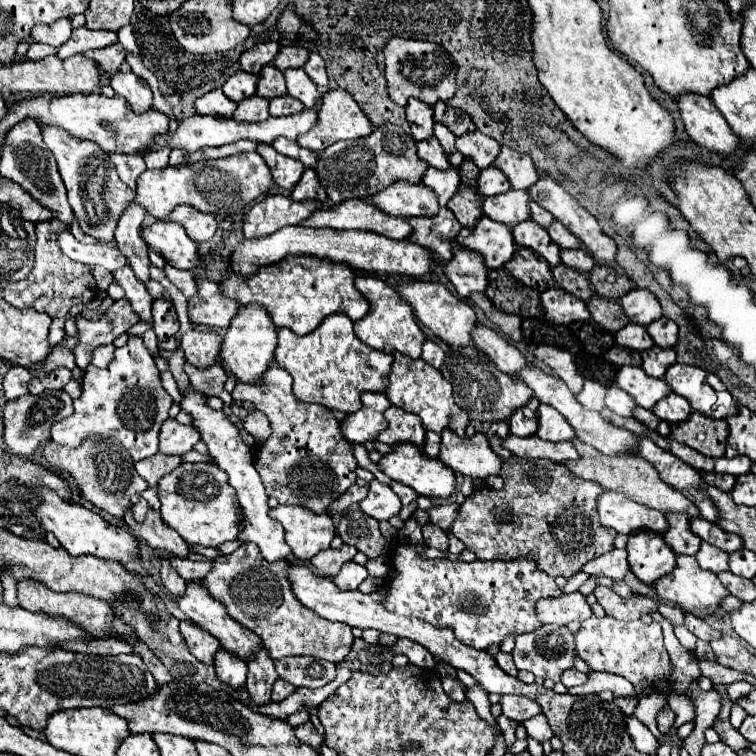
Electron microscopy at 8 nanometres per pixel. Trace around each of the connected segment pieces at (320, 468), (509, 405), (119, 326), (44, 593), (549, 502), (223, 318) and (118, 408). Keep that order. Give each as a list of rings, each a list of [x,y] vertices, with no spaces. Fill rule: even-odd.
[[[269,367],[259,385],[239,381],[231,395],[235,401],[251,401],[273,427],[273,435],[263,445],[253,447],[255,469],[263,479],[267,495],[283,505],[301,505],[315,513],[325,513],[355,483],[357,461],[333,413],[317,403],[299,401],[291,391],[291,383],[293,379],[285,369]]]
[[[461,347],[461,349],[453,349],[451,353],[447,353],[441,373],[453,385],[455,403],[467,411],[469,419],[499,421],[499,423],[481,425],[481,433],[487,437],[497,435],[505,439],[509,435],[509,425],[505,421],[513,415],[515,409],[525,407],[529,399],[533,397],[533,391],[525,383],[519,383],[511,379],[509,375],[505,375],[503,371],[499,371],[493,365],[493,361],[489,361],[489,357],[485,357],[485,353],[477,351],[475,347]]]
[[[127,297],[117,299],[97,321],[85,319],[83,315],[75,315],[75,337],[79,345],[73,347],[73,355],[77,367],[85,369],[91,363],[91,355],[97,347],[113,343],[115,337],[127,333],[127,329],[135,323],[139,323],[139,317],[137,313],[133,313]]]
[[[25,579],[25,581],[19,581],[19,605],[21,605],[23,609],[43,611],[43,613],[49,613],[49,615],[55,615],[55,617],[65,617],[67,621],[73,621],[75,625],[83,625],[83,629],[85,629],[91,637],[95,637],[95,639],[111,639],[111,637],[123,639],[123,641],[127,641],[127,643],[131,645],[133,653],[139,655],[139,657],[145,661],[145,665],[147,665],[149,673],[155,677],[157,685],[165,685],[165,683],[171,681],[171,675],[169,675],[169,671],[165,669],[165,665],[153,655],[151,649],[147,649],[147,645],[145,645],[143,641],[137,639],[135,629],[133,629],[131,625],[123,623],[123,621],[113,613],[111,605],[109,605],[107,601],[89,597],[89,595],[85,595],[85,593],[53,593],[51,589],[45,589],[45,585],[41,585],[39,581],[29,581],[29,579]]]
[[[505,459],[501,477],[505,479],[503,491],[491,487],[477,489],[459,507],[451,527],[451,533],[463,541],[465,549],[475,553],[479,559],[537,557],[537,565],[541,565],[545,573],[569,579],[585,565],[585,561],[613,549],[617,533],[605,529],[597,517],[597,497],[605,491],[601,485],[581,479],[563,463],[549,459]],[[493,509],[513,511],[513,521],[499,523]]]
[[[195,277],[195,281],[197,281],[197,295],[189,299],[189,319],[195,325],[203,323],[227,329],[231,319],[237,315],[239,305],[235,301],[229,301],[227,297],[221,297],[219,283],[201,277]]]
[[[129,335],[129,341],[121,349],[115,349],[115,359],[105,369],[89,365],[85,369],[81,385],[81,397],[73,399],[75,413],[63,421],[57,421],[51,429],[51,439],[55,443],[79,447],[87,435],[117,437],[129,451],[133,461],[147,459],[159,451],[159,427],[167,419],[173,399],[163,389],[159,369],[155,367],[151,353],[143,345],[141,335]]]

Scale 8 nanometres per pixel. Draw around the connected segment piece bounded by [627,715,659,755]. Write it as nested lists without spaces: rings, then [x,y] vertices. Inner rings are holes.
[[[633,715],[627,717],[627,731],[629,731],[629,735],[631,735],[631,739],[639,751],[651,753],[651,755],[657,753],[659,743],[657,743],[655,735],[637,717],[633,717]]]

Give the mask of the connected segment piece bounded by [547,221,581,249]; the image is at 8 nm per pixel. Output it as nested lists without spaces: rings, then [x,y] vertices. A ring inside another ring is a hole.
[[[553,221],[549,227],[547,227],[547,233],[551,235],[551,239],[561,247],[561,249],[579,249],[581,247],[581,241],[567,231],[565,225],[561,225],[559,221]]]

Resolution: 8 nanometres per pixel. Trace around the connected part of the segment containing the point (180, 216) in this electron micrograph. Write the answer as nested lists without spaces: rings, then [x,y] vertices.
[[[179,205],[177,209],[173,209],[169,219],[175,221],[175,223],[181,223],[185,227],[187,235],[195,243],[209,241],[217,231],[217,219],[213,215],[201,213],[197,209],[193,209],[193,207],[187,207],[187,205]]]

